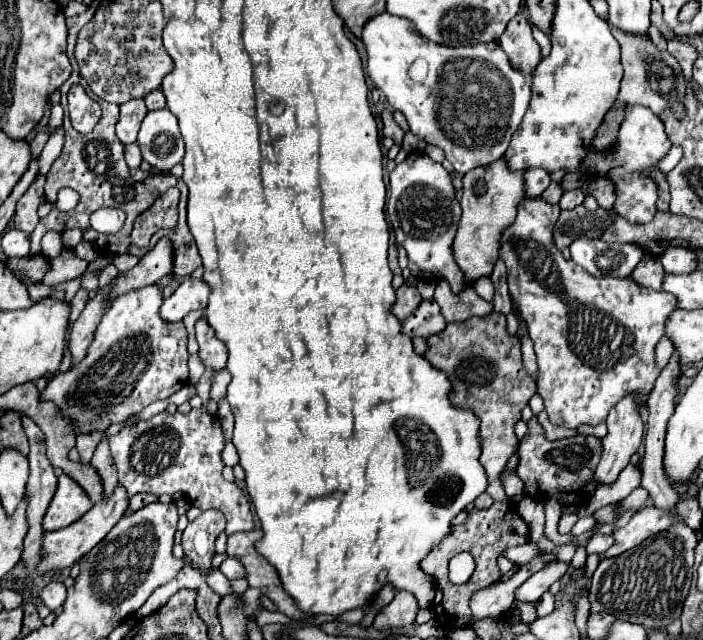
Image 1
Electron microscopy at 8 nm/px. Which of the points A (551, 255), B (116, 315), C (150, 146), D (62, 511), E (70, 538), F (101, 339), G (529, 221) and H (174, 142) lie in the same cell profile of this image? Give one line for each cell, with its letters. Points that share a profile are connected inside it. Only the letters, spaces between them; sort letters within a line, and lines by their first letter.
A G
B F
C H
D
E

